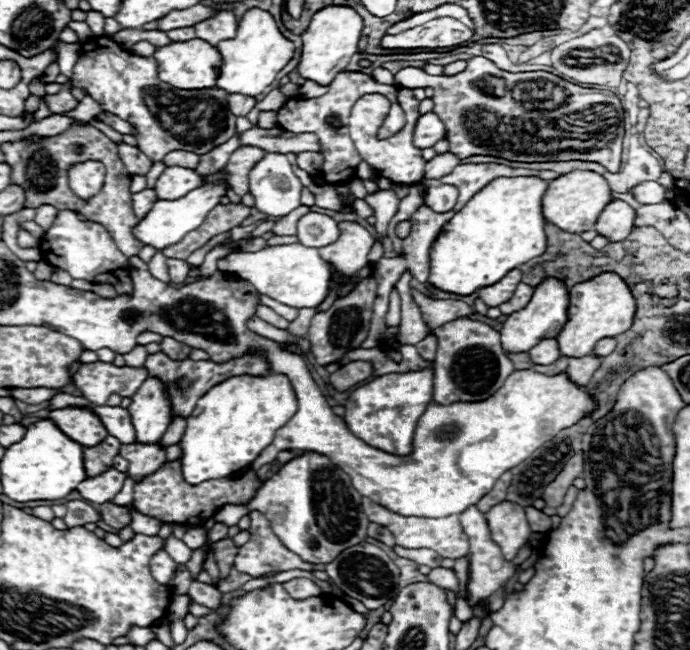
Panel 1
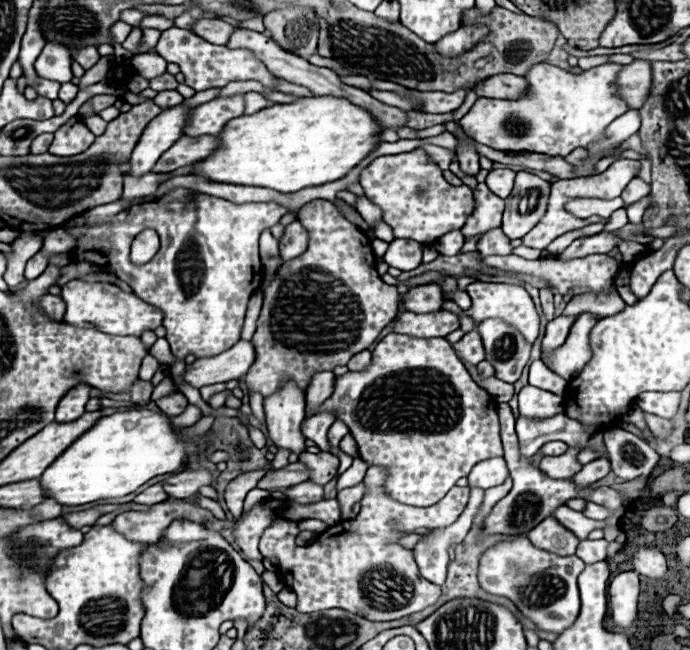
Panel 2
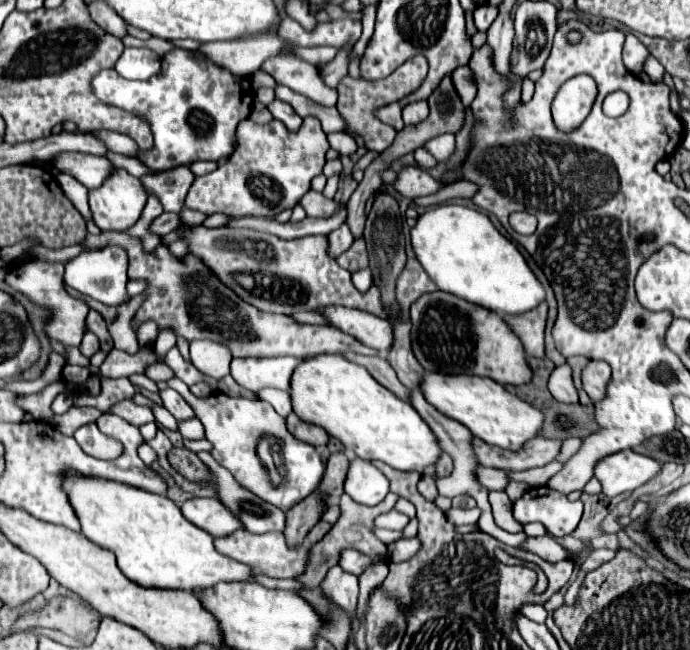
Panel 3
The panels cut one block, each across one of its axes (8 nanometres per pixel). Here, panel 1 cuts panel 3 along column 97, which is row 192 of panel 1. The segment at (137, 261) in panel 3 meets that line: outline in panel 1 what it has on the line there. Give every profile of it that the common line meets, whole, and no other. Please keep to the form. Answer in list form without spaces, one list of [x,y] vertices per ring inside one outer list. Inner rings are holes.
[[[240,146],[234,152],[234,158],[228,160],[226,164],[226,176],[228,182],[232,186],[232,190],[240,196],[248,194],[248,172],[252,170],[252,166],[264,156],[266,152],[260,148],[252,148],[252,146]]]

